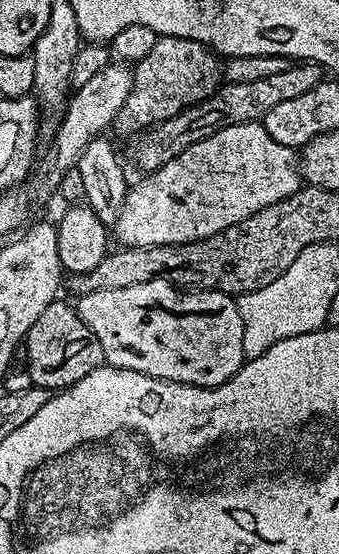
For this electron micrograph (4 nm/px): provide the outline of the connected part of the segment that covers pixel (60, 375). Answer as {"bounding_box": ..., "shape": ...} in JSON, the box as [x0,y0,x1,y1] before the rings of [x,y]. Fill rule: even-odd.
{"bounding_box":[25,301,105,389],"shape":[[[62,301],[50,303],[45,313],[41,313],[37,321],[33,321],[27,334],[25,359],[26,355],[30,382],[34,386],[48,389],[72,387],[74,383],[81,381],[81,377],[93,373],[93,369],[102,367],[105,363],[101,341],[97,341],[93,329],[89,329],[85,321],[81,321],[78,310],[72,304],[70,307]]]}

